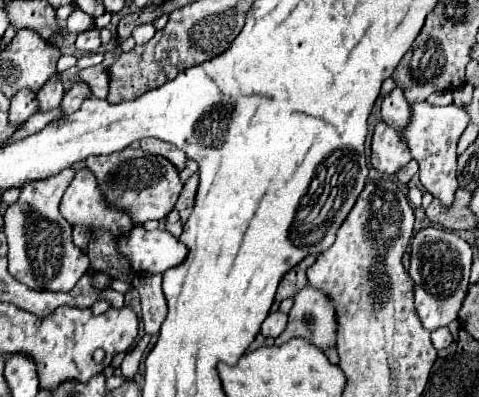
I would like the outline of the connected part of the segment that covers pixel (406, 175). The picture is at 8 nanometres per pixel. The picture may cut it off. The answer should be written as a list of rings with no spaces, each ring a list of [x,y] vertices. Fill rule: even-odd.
[[[410,160],[396,176],[398,176],[398,180],[400,182],[404,182],[404,184],[408,184],[410,180],[412,180],[412,176],[418,172],[418,162],[414,162],[414,160]]]

